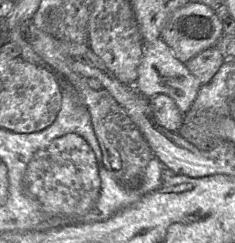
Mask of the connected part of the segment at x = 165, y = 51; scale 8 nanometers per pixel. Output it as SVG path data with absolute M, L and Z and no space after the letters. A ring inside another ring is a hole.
M159 38L143 44L143 56L138 67L138 78L134 86L148 98L160 93L170 96L180 111L186 113L190 110L202 85L190 73L185 64L174 56L170 47Z

